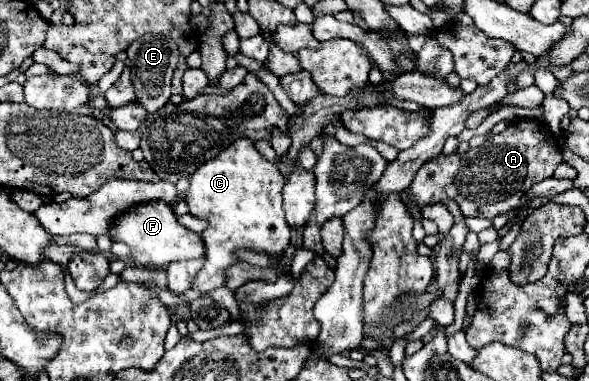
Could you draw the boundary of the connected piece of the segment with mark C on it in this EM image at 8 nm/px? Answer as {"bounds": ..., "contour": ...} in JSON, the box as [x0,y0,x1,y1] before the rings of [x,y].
{"bounds":[185,140,291,296],"contour":[[[235,140],[229,148],[225,148],[223,152],[219,152],[215,158],[207,160],[205,164],[201,164],[201,168],[197,168],[197,172],[191,174],[189,188],[185,192],[185,202],[193,216],[209,222],[209,228],[201,234],[201,238],[205,242],[205,266],[193,278],[193,282],[191,282],[193,290],[207,296],[211,290],[221,288],[225,284],[225,268],[229,264],[237,262],[233,256],[235,248],[251,248],[251,250],[267,252],[267,254],[283,254],[285,252],[285,248],[289,246],[291,228],[285,220],[281,188],[283,188],[283,176],[281,176],[279,168],[259,154],[253,140]]]}

